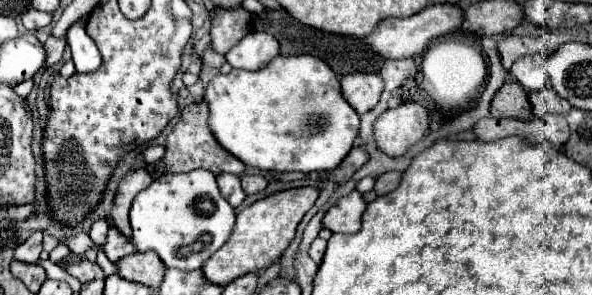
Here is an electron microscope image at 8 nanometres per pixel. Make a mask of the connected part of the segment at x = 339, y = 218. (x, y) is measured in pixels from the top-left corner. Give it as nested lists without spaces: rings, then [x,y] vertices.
[[[352,190],[348,196],[340,198],[324,216],[324,226],[332,232],[358,232],[362,226],[362,214],[366,210],[366,202],[358,190]]]

